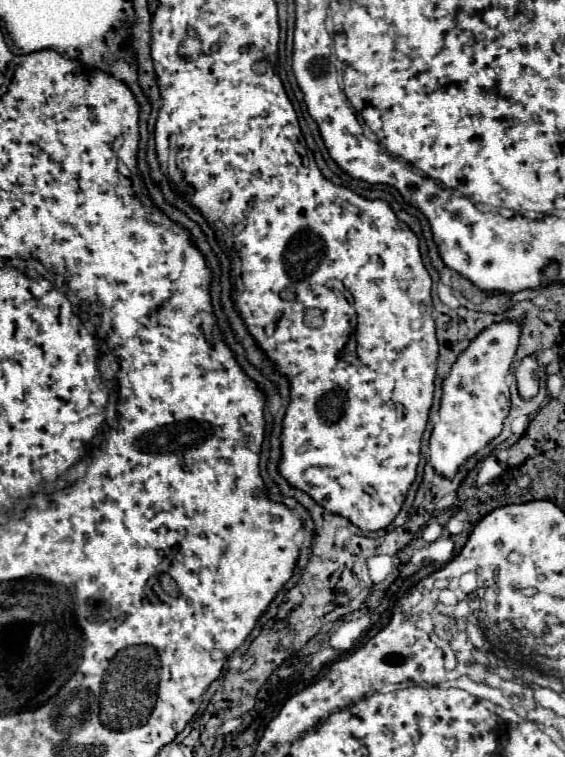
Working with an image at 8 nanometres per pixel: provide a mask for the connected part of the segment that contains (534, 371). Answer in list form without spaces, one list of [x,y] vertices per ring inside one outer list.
[[[526,357],[516,367],[518,393],[522,399],[532,399],[538,393],[538,363],[532,357]]]

